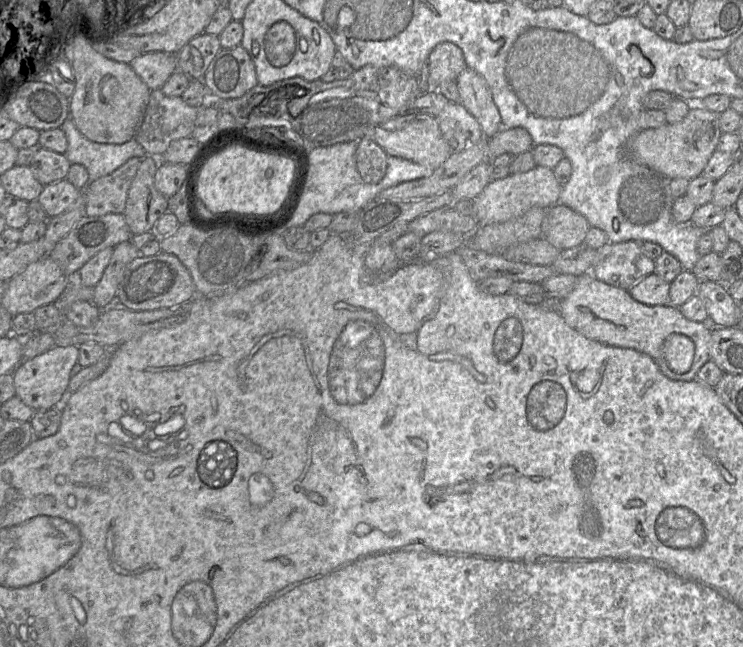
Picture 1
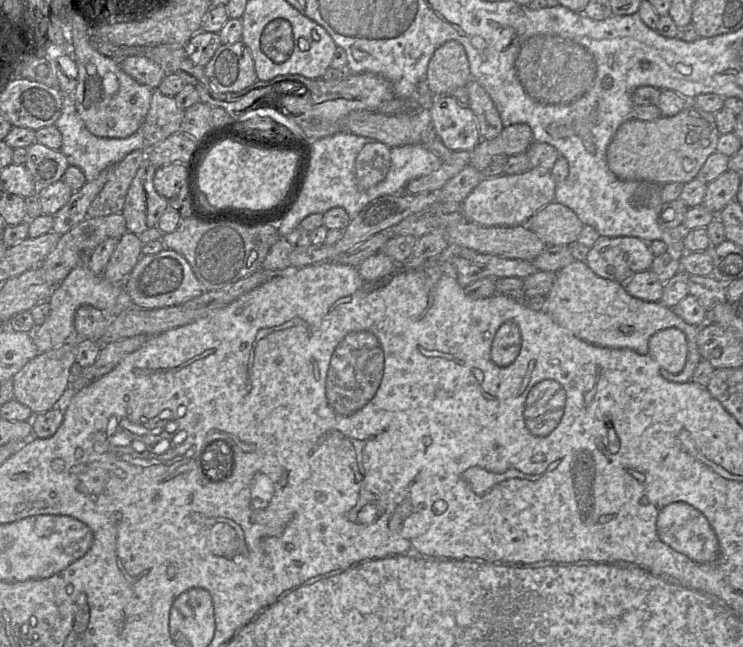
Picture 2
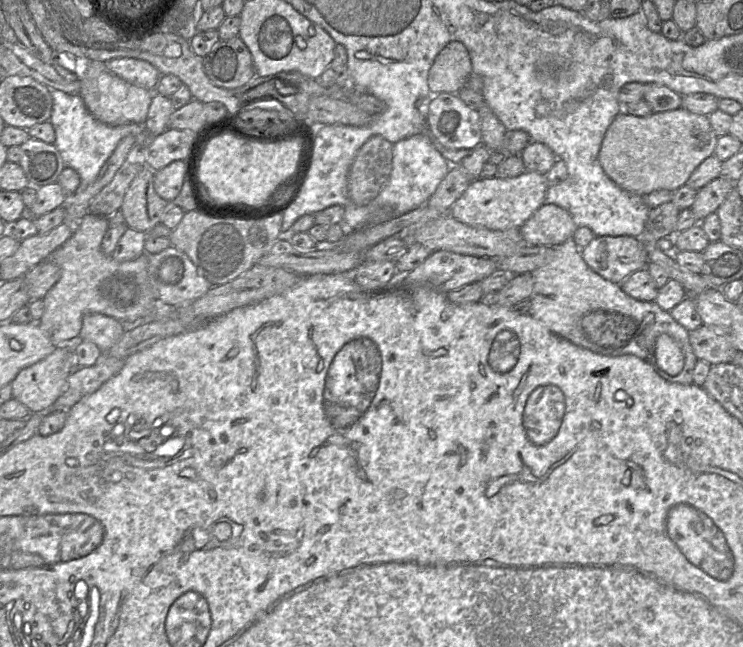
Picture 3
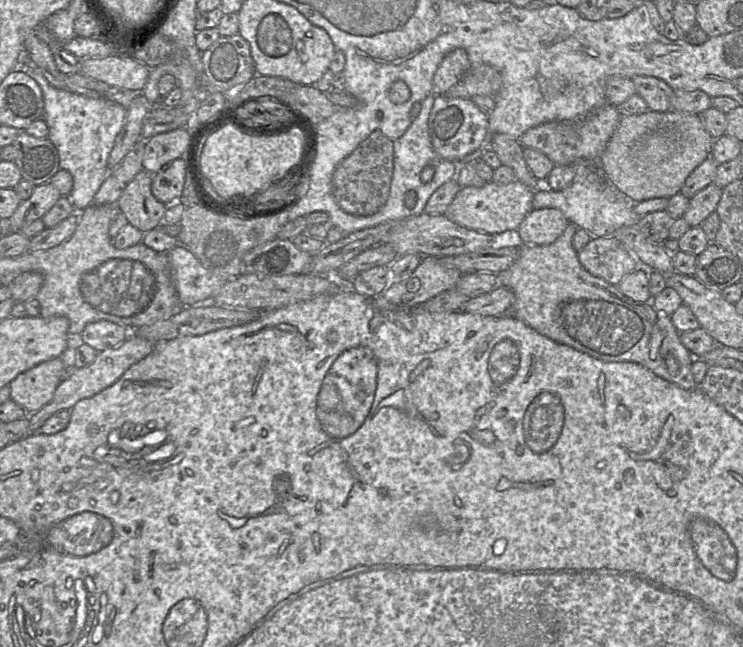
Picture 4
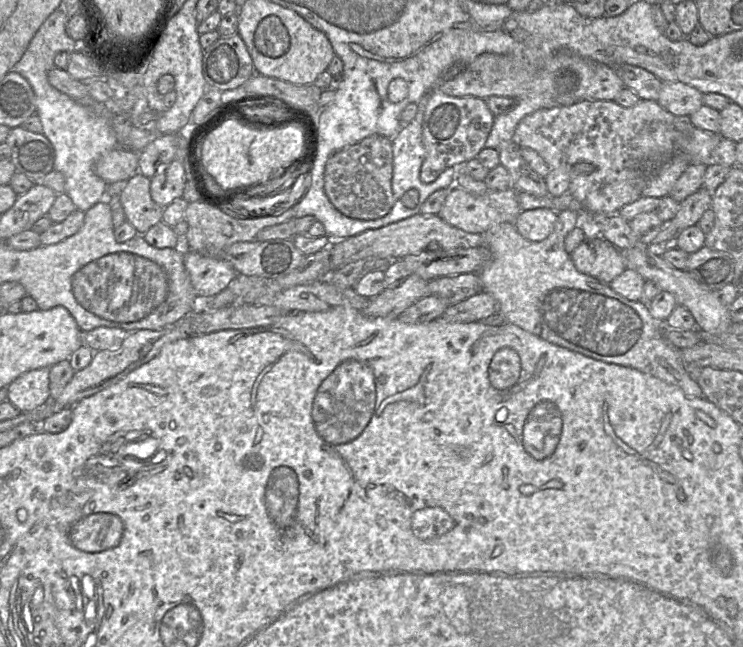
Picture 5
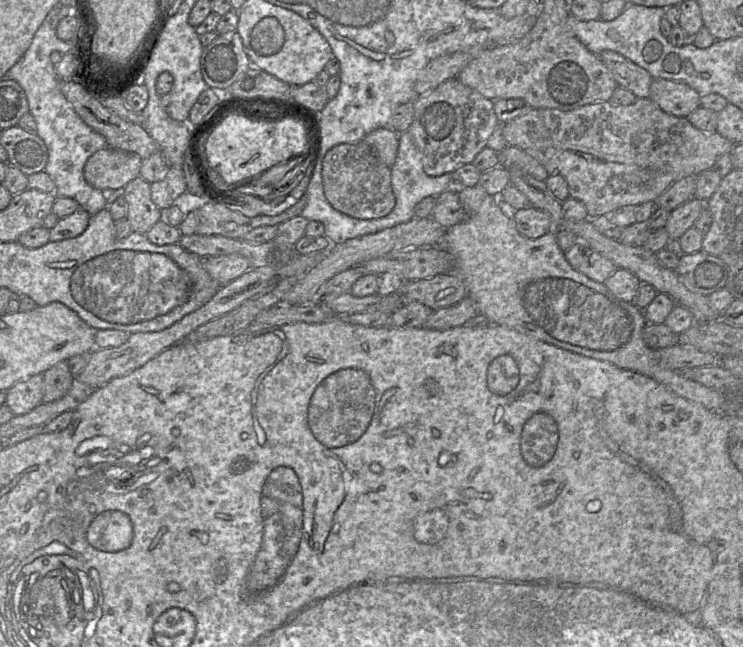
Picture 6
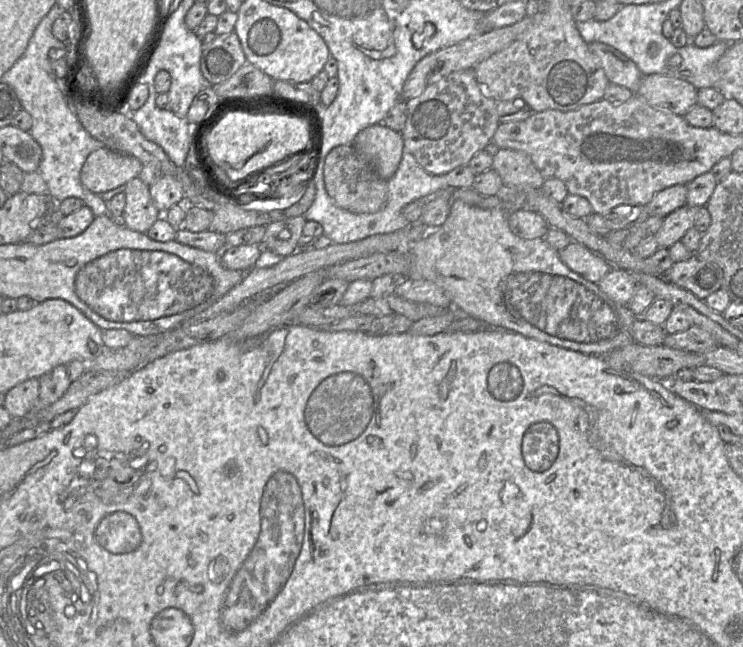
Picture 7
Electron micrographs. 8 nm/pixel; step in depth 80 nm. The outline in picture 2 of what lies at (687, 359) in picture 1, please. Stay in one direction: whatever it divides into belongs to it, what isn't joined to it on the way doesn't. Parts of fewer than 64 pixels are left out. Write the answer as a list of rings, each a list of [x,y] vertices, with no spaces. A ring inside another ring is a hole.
[[[677,328],[658,331],[649,339],[648,354],[661,368],[678,374],[684,369],[687,361],[687,337]]]

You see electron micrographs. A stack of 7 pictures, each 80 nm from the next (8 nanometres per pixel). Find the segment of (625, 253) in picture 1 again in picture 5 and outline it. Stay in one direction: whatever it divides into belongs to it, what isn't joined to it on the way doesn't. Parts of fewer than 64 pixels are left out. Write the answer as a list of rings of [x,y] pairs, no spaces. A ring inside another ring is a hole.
[[[598,234],[588,235],[570,257],[577,270],[608,285],[626,269],[620,249]]]

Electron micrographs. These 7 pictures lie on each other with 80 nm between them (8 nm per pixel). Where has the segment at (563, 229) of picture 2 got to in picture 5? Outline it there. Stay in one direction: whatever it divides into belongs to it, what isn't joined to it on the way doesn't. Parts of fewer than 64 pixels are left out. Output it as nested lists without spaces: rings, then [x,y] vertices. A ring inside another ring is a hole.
[[[550,208],[522,210],[514,221],[517,231],[530,241],[542,241],[554,230],[557,212]]]

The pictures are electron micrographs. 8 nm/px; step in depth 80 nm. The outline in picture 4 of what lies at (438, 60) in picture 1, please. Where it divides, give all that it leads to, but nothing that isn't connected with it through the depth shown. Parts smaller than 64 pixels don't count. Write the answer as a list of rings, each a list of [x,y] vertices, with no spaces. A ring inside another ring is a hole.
[[[463,48],[449,52],[437,68],[432,80],[432,94],[444,95],[470,69],[471,62]]]

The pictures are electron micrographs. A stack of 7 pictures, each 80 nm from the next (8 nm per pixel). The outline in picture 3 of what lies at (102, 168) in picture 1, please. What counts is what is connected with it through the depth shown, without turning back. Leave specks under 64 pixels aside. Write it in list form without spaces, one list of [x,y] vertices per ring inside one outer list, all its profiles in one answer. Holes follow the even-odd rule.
[[[50,89],[50,91],[53,99],[53,110],[49,121],[55,130],[54,146],[59,151],[65,167],[72,168],[79,174],[80,185],[77,191],[83,191],[91,183],[94,183],[100,169],[123,138],[134,136],[136,143],[150,139],[143,125],[107,125],[98,121],[88,111],[80,95],[69,95],[56,89]]]

